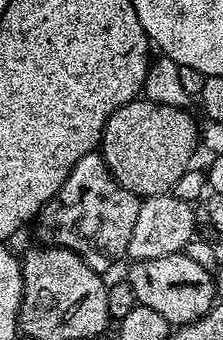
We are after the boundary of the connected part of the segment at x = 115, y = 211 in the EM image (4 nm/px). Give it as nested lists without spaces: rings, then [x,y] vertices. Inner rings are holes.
[[[91,153],[76,161],[57,196],[46,202],[38,212],[36,224],[47,244],[61,244],[83,257],[118,255],[129,248],[139,206],[139,196],[114,180],[114,174],[101,154]]]

